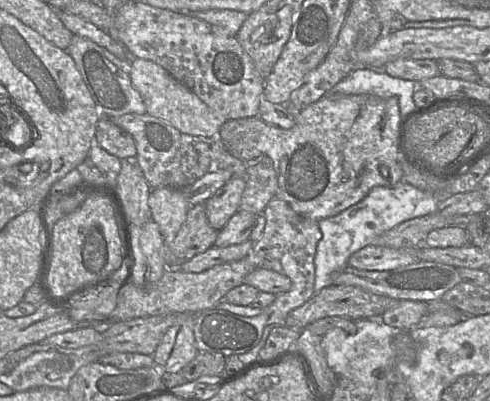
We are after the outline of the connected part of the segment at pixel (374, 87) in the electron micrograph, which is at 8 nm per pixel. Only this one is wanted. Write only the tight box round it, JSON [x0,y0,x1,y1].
[328,68,418,121]

